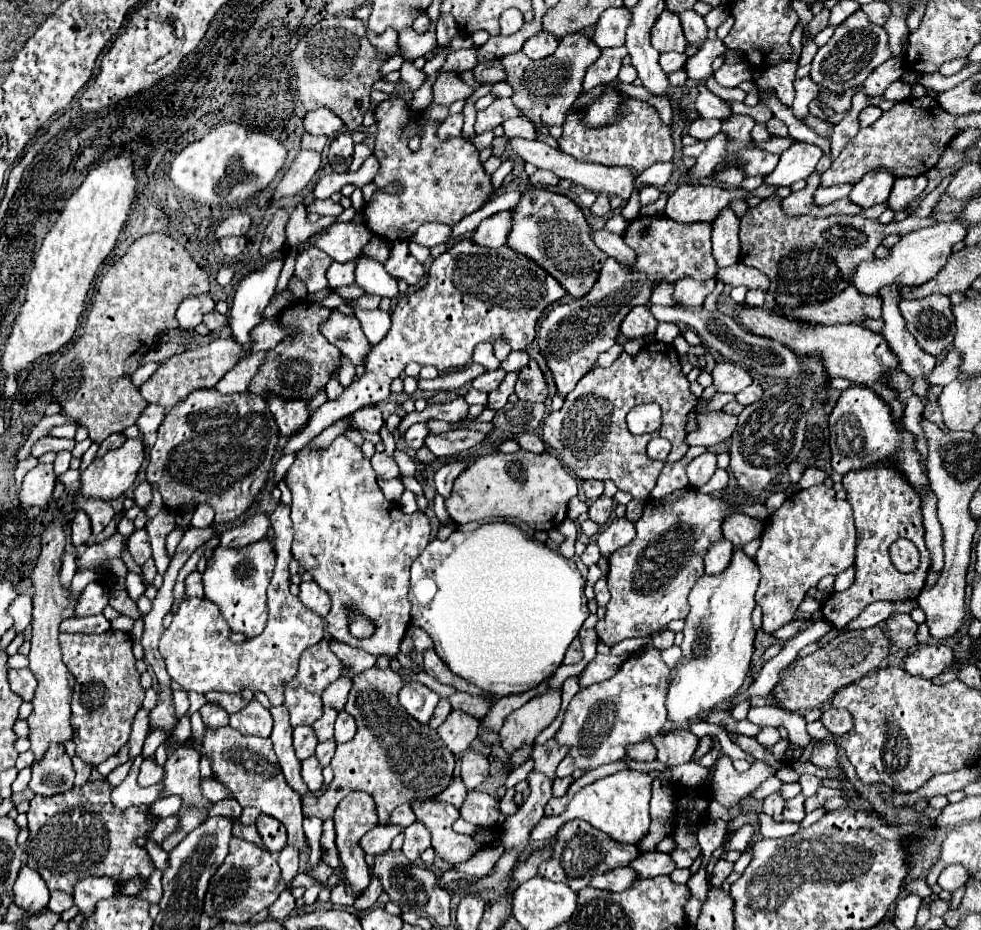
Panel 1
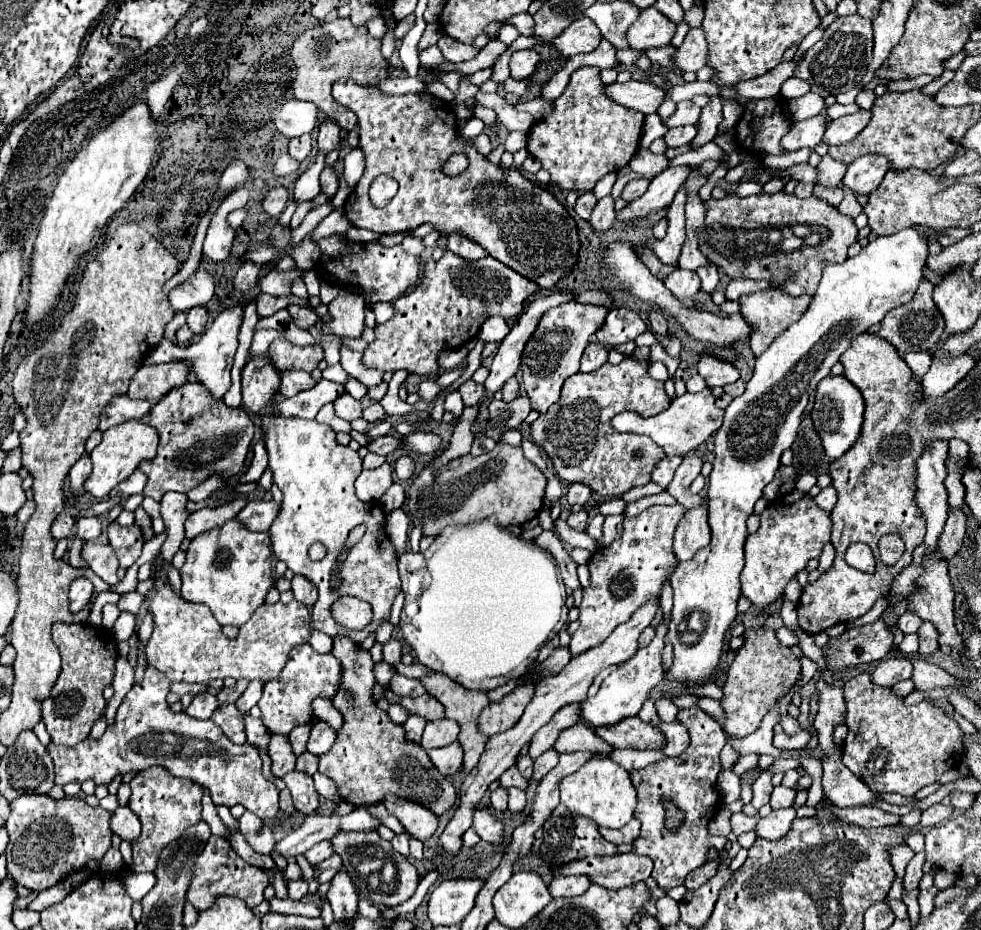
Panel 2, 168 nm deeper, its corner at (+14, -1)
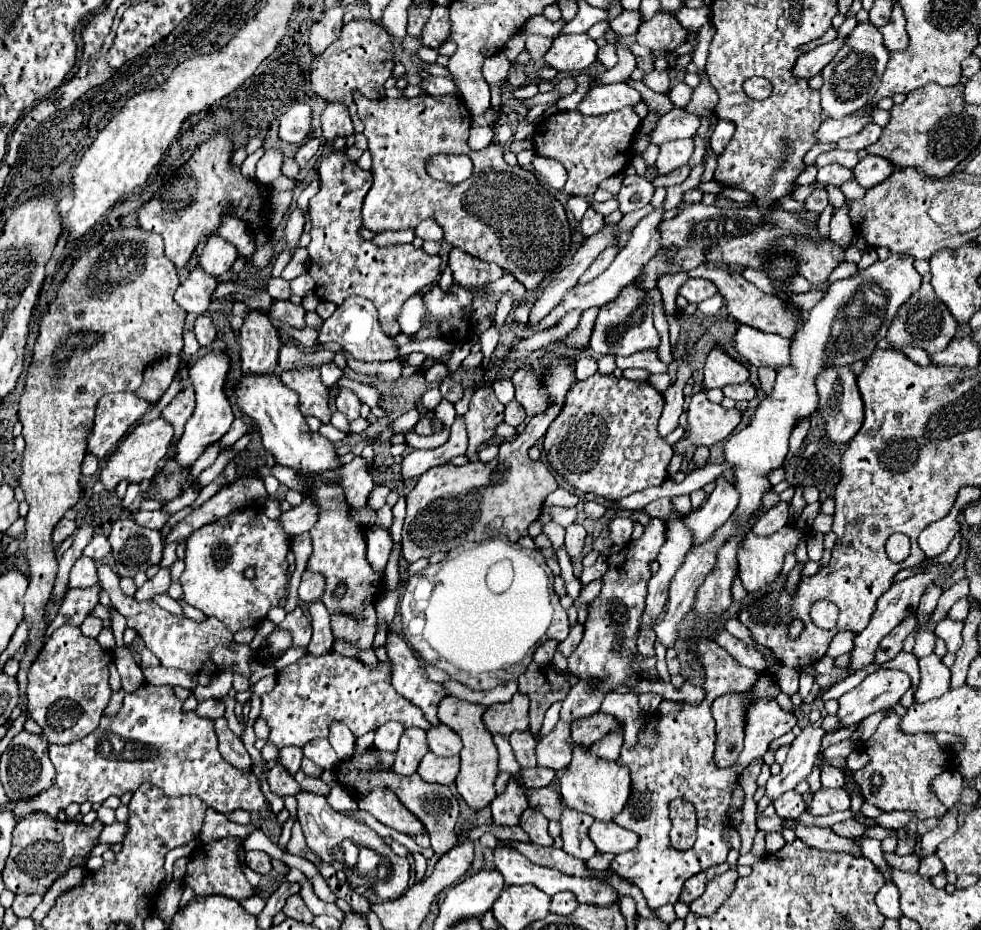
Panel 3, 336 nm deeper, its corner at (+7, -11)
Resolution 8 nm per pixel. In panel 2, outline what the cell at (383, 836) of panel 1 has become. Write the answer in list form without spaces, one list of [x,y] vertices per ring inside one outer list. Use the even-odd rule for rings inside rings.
[[[320,842],[320,844],[316,844],[316,846],[312,846],[306,854],[304,854],[304,858],[308,860],[308,864],[314,868],[314,866],[318,866],[320,862],[324,862],[326,858],[330,858],[334,854],[334,850],[332,850],[332,844],[330,842]]]

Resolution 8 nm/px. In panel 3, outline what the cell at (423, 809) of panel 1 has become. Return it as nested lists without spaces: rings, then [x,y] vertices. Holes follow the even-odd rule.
[[[375,788],[363,800],[359,800],[359,808],[371,812],[381,824],[395,828],[407,836],[425,834],[419,818],[415,818],[389,788]]]

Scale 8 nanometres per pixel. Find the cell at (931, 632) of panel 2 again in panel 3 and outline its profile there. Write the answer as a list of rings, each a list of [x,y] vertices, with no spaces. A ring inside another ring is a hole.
[[[931,654],[927,658],[919,660],[921,670],[921,684],[915,694],[915,702],[927,702],[943,696],[947,690],[951,690],[951,670],[941,662],[939,656]]]

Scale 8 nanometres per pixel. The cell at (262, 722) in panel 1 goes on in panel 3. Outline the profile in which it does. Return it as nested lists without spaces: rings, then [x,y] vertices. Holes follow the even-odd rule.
[[[225,718],[215,720],[215,730],[217,730],[217,736],[219,736],[219,752],[223,754],[223,758],[227,762],[231,762],[231,766],[235,766],[235,768],[249,770],[251,758],[249,758],[249,754],[243,746],[243,742],[229,730]]]

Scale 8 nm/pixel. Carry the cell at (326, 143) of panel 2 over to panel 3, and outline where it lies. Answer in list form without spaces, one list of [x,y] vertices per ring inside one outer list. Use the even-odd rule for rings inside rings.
[[[327,104],[327,108],[321,114],[321,128],[327,142],[333,142],[341,136],[349,138],[355,132],[349,112],[343,104]]]

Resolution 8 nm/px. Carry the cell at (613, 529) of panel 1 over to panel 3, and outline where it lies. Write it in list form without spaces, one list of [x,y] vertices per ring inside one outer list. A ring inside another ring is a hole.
[[[615,518],[609,524],[609,536],[615,546],[625,546],[631,540],[633,522],[629,518]]]

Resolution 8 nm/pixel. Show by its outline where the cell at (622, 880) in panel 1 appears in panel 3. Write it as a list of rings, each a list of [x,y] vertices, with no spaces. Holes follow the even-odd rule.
[[[559,892],[551,898],[551,912],[553,914],[571,914],[575,912],[579,906],[579,902],[575,900],[575,896],[571,896],[571,892]]]

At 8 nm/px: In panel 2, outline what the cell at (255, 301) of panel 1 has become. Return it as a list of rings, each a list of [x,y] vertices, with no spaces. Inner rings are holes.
[[[238,300],[232,306],[228,306],[226,310],[222,310],[216,320],[212,322],[212,326],[200,334],[200,340],[190,342],[186,348],[178,348],[174,344],[170,344],[170,340],[162,340],[156,348],[150,350],[146,364],[160,364],[160,362],[168,362],[168,360],[180,360],[186,362],[190,372],[196,376],[196,380],[200,384],[206,386],[206,390],[212,394],[214,400],[222,400],[224,394],[230,388],[230,368],[234,362],[234,354],[238,348],[238,332],[240,332],[240,324],[242,324],[242,310],[244,310],[244,302]]]

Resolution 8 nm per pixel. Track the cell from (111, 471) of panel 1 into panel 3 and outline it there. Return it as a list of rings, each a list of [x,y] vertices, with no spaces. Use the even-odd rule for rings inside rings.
[[[157,418],[149,424],[137,424],[117,446],[115,450],[105,458],[99,480],[103,484],[103,490],[113,492],[121,480],[127,480],[129,484],[151,480],[157,474],[159,462],[169,452],[169,444],[173,438],[173,428],[163,418]]]

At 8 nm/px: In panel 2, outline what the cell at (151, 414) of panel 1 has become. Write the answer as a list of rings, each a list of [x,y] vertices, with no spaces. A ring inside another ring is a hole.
[[[126,394],[124,396],[114,396],[100,414],[98,430],[104,432],[110,426],[126,422],[128,418],[142,420],[144,416],[148,416],[148,412],[150,412],[150,402],[148,400],[132,400]]]

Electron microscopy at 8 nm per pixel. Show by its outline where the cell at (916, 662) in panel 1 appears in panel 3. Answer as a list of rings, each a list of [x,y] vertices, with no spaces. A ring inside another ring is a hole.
[[[883,670],[869,674],[857,688],[839,698],[837,718],[843,726],[859,724],[869,714],[895,706],[911,688],[911,680],[901,670]]]

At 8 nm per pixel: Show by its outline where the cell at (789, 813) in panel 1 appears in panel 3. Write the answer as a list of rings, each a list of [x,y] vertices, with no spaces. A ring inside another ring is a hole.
[[[795,790],[779,796],[779,800],[775,800],[773,806],[777,810],[777,816],[781,816],[781,818],[793,818],[795,820],[805,812],[805,802],[803,802],[801,794],[797,794]]]

